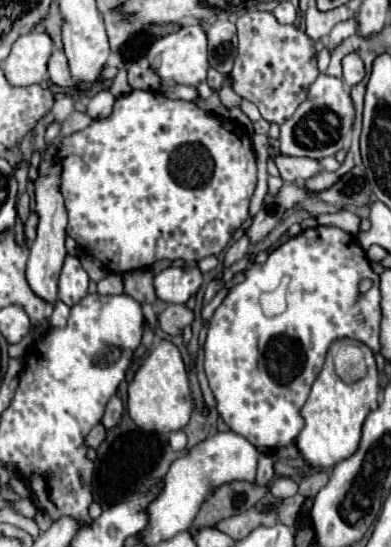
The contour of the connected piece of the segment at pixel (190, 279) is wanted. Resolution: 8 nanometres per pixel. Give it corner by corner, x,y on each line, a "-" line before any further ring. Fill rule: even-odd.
169,267
155,275
155,293
165,303
187,303
187,299
197,293
203,277
197,267
179,269

